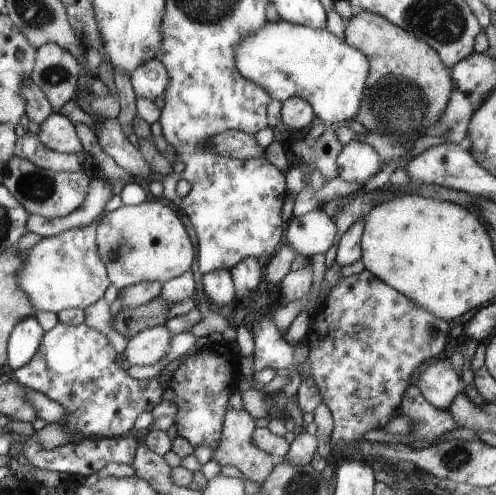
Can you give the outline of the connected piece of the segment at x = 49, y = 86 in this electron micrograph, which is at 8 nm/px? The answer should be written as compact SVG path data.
M45 43L37 49L32 82L59 113L63 104L74 98L79 72L80 62L70 52L57 44Z

